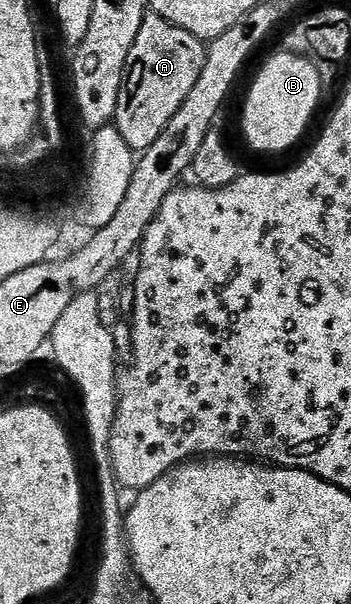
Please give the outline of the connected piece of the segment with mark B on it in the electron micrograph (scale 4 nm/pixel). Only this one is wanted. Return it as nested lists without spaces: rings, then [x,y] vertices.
[[[278,53],[260,68],[243,106],[243,134],[248,144],[263,154],[279,154],[289,149],[306,132],[323,90],[319,83],[320,67],[312,59]]]

